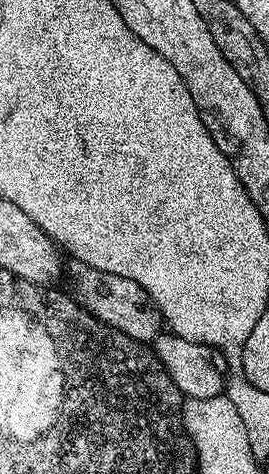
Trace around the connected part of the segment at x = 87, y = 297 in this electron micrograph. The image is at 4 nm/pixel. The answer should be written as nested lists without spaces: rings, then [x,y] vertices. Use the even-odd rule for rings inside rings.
[[[72,260],[66,268],[67,275],[72,275],[71,295],[93,316],[94,320],[126,334],[126,338],[141,342],[155,341],[165,327],[164,316],[160,308],[138,286],[138,282],[130,282],[130,278],[118,278],[118,274],[106,274],[102,270],[94,270],[80,260]]]

